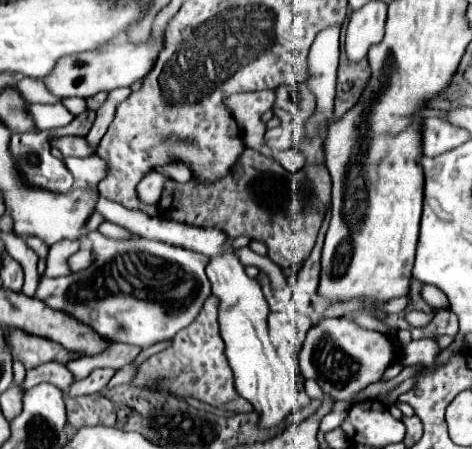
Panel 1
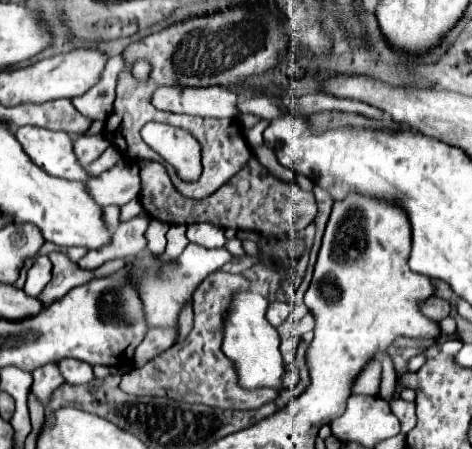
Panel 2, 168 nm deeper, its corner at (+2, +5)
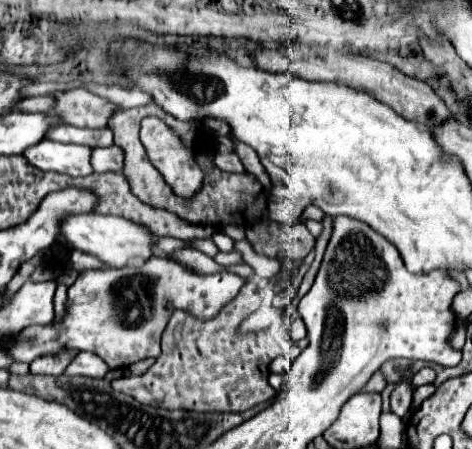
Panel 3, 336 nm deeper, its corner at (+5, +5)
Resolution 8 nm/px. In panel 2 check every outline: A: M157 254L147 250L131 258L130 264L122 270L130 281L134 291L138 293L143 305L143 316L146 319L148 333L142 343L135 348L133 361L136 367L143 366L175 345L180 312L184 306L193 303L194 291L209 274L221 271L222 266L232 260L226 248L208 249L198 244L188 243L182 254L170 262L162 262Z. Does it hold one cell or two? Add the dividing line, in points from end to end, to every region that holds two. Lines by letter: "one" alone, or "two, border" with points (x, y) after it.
A: two, border (176, 327), (150, 327), (148, 329)

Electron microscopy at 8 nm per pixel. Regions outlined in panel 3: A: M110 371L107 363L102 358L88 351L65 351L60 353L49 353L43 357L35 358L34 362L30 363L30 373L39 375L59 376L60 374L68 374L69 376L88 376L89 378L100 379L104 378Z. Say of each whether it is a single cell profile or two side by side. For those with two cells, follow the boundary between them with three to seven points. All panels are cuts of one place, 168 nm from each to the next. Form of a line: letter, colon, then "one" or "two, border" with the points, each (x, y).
A: two, border (80, 351), (71, 359), (64, 372)

